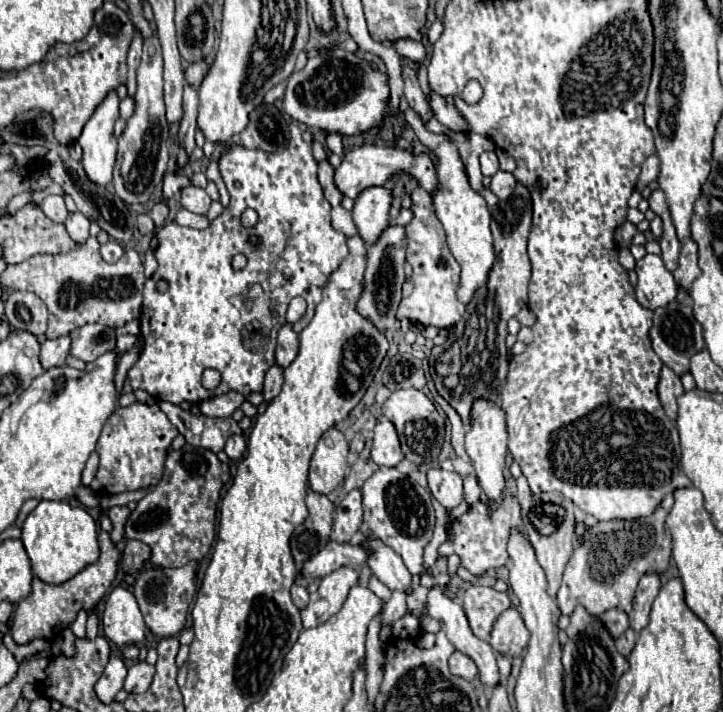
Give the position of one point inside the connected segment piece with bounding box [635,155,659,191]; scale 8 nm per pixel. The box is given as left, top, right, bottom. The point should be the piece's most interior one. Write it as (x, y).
(650, 170)

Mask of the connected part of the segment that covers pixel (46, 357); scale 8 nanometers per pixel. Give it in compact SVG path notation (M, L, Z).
M59 337L59 339L43 339L41 341L41 353L39 353L39 363L43 365L43 369L51 369L51 367L63 367L67 365L65 359L69 355L69 337Z

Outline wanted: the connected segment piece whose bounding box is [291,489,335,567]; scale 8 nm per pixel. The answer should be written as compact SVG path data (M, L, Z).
M313 489L307 491L305 503L309 509L309 517L305 519L303 525L299 525L293 531L291 537L291 553L297 567L301 567L307 557L315 555L327 545L327 541L331 539L331 525L335 511L335 505L329 501L329 497Z

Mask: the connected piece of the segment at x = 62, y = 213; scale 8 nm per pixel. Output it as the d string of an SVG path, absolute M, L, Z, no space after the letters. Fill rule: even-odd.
M47 195L41 203L41 209L49 219L53 219L57 223L63 223L67 219L67 213L69 213L61 195Z

